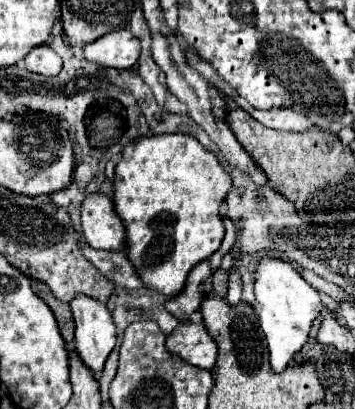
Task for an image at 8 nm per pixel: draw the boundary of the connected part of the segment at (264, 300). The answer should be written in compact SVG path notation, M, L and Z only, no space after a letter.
M263 256L259 260L255 268L255 310L275 372L281 372L293 360L293 354L307 342L311 322L319 316L321 308L323 304L317 290L301 278L291 262L275 256Z

